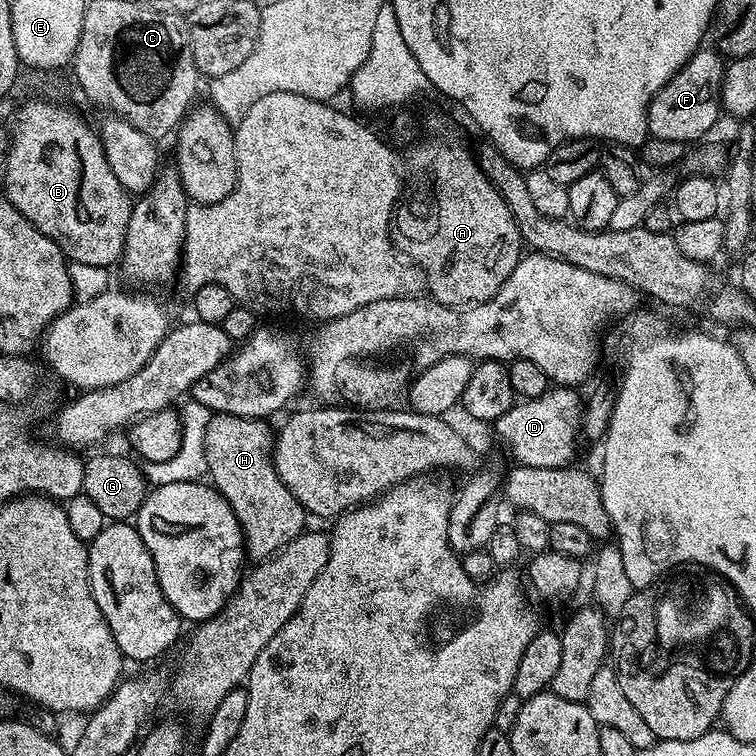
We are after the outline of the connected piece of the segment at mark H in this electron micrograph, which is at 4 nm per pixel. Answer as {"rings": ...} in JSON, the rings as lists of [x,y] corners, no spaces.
{"rings":[[[213,415],[210,426],[206,430],[206,466],[208,467],[207,479],[213,488],[230,502],[230,510],[240,523],[240,529],[244,531],[244,547],[253,561],[263,562],[270,556],[280,553],[286,545],[300,533],[305,531],[306,513],[304,507],[286,490],[286,486],[278,478],[278,474],[272,465],[272,446],[274,443],[273,429],[268,429],[263,419],[251,420],[241,416]]]}

